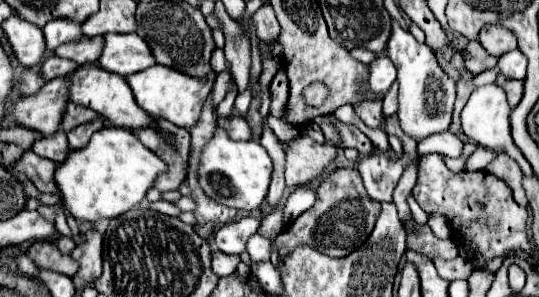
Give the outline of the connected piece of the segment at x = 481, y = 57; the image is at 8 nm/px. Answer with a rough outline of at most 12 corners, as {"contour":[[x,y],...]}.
{"contour":[[469,41],[463,59],[473,75],[497,65],[497,57]]}

